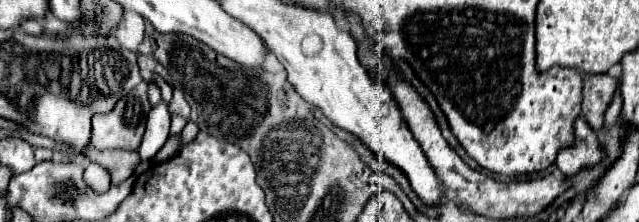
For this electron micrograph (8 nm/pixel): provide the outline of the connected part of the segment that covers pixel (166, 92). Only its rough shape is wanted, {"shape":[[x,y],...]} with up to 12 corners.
{"shape":[[157,74],[151,80],[160,88],[162,100],[173,97],[172,86]]}

